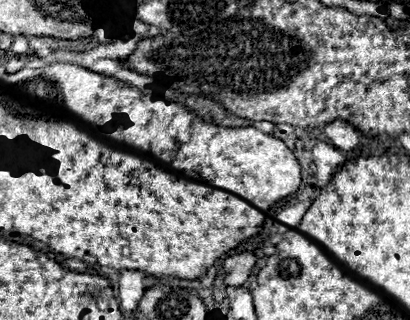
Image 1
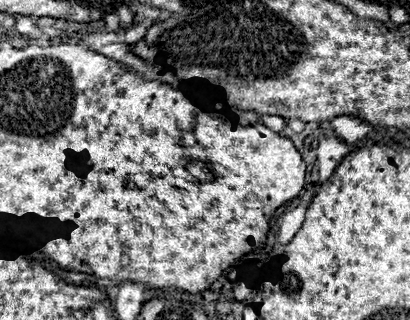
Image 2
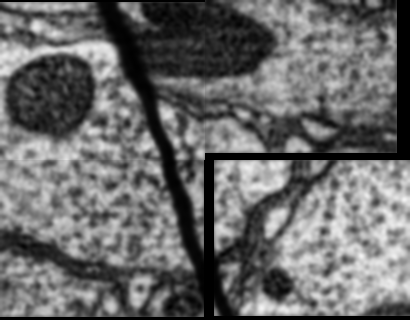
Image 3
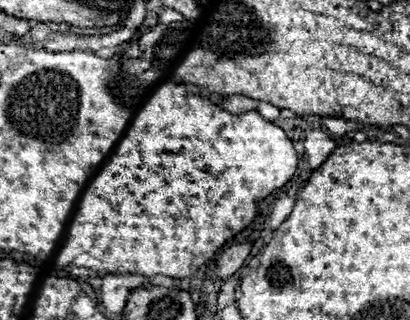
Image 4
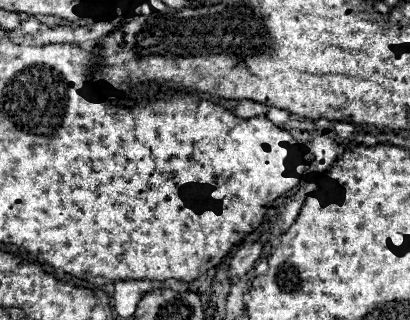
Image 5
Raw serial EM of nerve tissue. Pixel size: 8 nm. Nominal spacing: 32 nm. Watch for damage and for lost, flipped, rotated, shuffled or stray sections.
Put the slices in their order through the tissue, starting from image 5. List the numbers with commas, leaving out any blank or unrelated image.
5, 4, 3, 2, 1

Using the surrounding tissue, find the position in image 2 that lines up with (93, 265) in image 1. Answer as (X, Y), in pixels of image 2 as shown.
(89, 277)

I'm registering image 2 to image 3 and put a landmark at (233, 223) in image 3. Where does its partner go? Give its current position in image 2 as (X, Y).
(255, 225)

